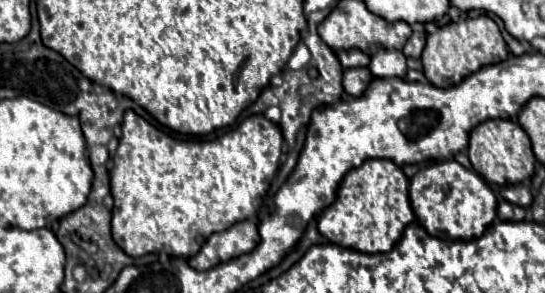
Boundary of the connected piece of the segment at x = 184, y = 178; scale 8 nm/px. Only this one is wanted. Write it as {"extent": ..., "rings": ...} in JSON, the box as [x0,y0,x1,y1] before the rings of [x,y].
{"extent":[110,111,282,257],"rings":[[[134,111],[124,113],[120,145],[114,153],[114,169],[110,171],[112,207],[112,239],[130,257],[166,251],[174,257],[194,257],[202,243],[216,231],[224,231],[238,221],[246,221],[262,207],[266,191],[278,171],[282,155],[280,127],[270,123],[264,115],[244,119],[236,129],[226,131],[208,141],[174,139],[160,133],[146,119]]]}

